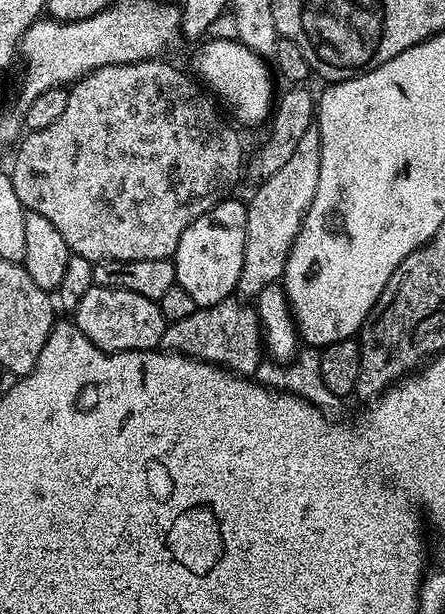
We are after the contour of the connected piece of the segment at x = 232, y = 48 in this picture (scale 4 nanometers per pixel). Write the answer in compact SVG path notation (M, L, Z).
M210 38L208 42L205 41L200 44L201 52L197 55L197 71L201 74L202 79L200 82L222 104L225 102L233 110L234 116L232 115L232 118L238 124L259 123L264 118L266 120L275 105L275 91L273 95L273 83L271 81L273 75L270 66L268 69L265 65L266 60L262 56L256 55L251 49L247 49L247 45L243 45L238 38Z

